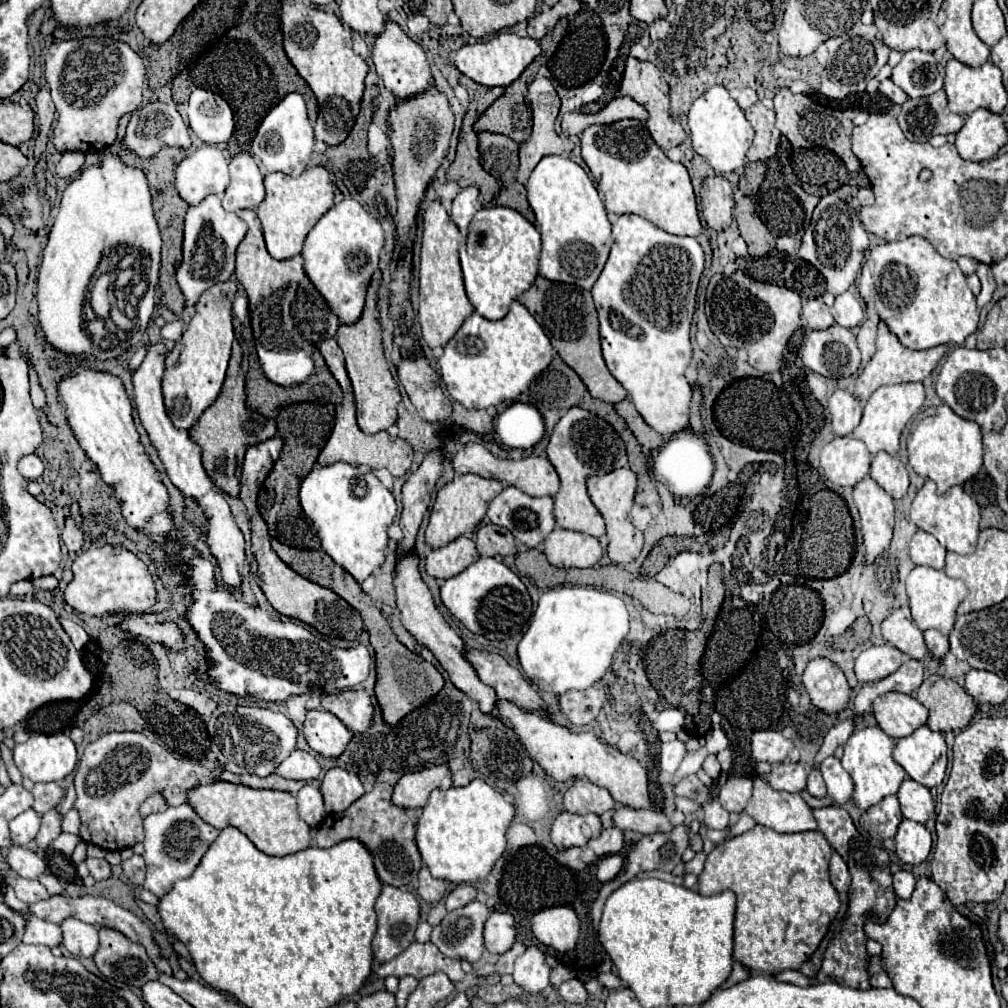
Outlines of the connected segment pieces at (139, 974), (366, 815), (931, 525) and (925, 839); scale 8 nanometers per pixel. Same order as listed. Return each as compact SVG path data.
M102 927L98 931L100 947L94 955L94 963L104 977L110 977L128 987L142 987L158 977L158 969L146 955L144 947L132 943L120 931Z
M378 783L370 793L360 797L360 801L354 801L344 813L332 813L328 815L316 829L314 829L314 843L318 847L332 847L346 839L356 839L374 857L374 869L378 879L384 885L392 887L408 887L420 871L420 853L414 841L414 823L408 819L406 811L392 803L392 785Z
M928 479L924 487L918 491L916 499L912 501L910 519L912 519L910 527L916 523L922 531L932 533L948 551L962 555L976 551L980 533L981 507L978 507L978 503L962 487L952 487L944 495L938 495L936 483Z
M904 819L900 823L894 843L896 843L896 855L900 857L902 863L908 863L908 865L918 865L926 861L932 849L930 831L924 825L910 819Z

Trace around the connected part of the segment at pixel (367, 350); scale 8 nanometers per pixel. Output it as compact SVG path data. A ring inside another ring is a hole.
M370 293L366 297L364 311L360 319L352 325L340 325L336 331L336 341L340 349L344 351L346 359L346 371L354 387L354 397L356 404L356 415L358 415L358 427L364 433L378 433L396 423L396 405L402 399L398 385L388 369L384 351L382 351L382 331L380 331L380 321L378 321L378 309L376 309L376 295Z

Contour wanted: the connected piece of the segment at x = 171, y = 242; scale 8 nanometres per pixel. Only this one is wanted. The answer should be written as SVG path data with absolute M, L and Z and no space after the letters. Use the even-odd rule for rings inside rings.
M164 147L160 149L154 157L138 157L136 153L128 151L128 149L120 149L120 157L124 159L124 163L128 165L134 165L134 167L140 167L148 181L150 181L150 191L152 191L152 197L154 197L154 215L156 215L156 221L158 221L158 227L160 227L160 233L162 233L162 241L164 241L164 247L162 247L162 269L160 269L160 301L162 305L166 305L172 313L180 315L182 309L184 309L184 293L180 293L180 287L176 285L176 267L180 265L180 257L182 257L182 233L184 233L184 213L188 209L188 203L178 195L176 187L174 187L174 171L178 167L178 163L186 157L186 151L180 149L180 147Z

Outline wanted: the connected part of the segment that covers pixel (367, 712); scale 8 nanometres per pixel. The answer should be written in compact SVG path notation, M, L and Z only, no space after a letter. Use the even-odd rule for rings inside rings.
M342 691L338 695L326 695L322 707L334 713L352 733L364 733L374 723L372 699L366 691Z

